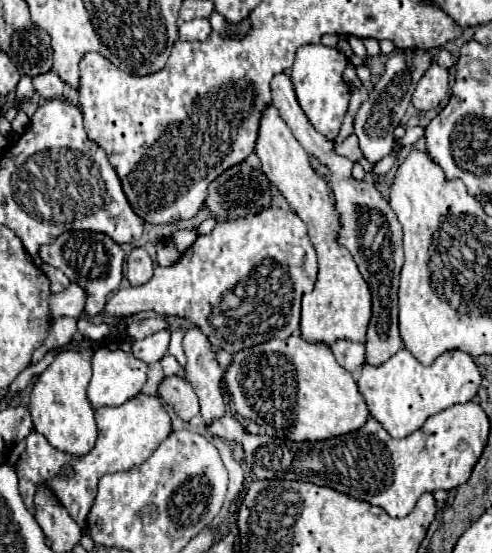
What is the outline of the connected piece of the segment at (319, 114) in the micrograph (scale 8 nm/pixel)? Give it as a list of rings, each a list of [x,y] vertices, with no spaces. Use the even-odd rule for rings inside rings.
[[[305,45],[297,51],[295,63],[291,67],[291,81],[295,87],[295,95],[299,99],[301,109],[305,111],[311,125],[323,133],[327,139],[335,139],[343,117],[349,107],[351,89],[343,81],[343,71],[347,69],[347,57],[337,49],[325,45]]]

